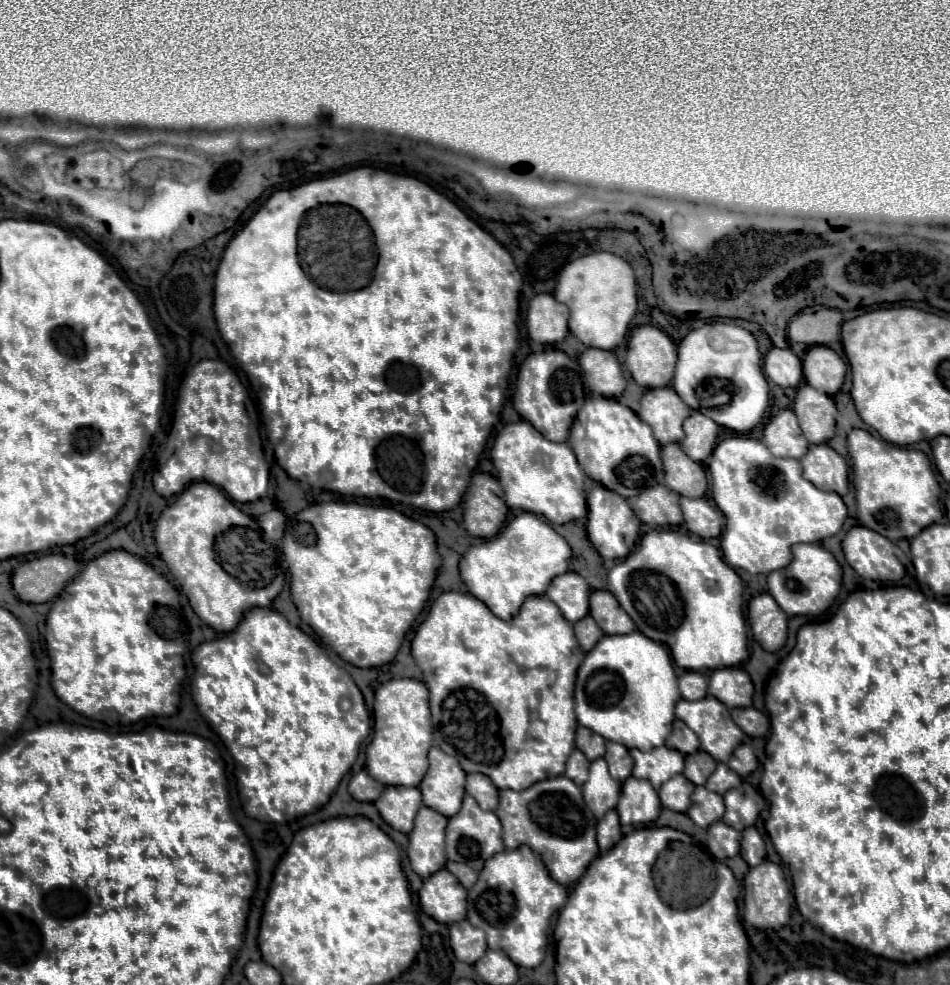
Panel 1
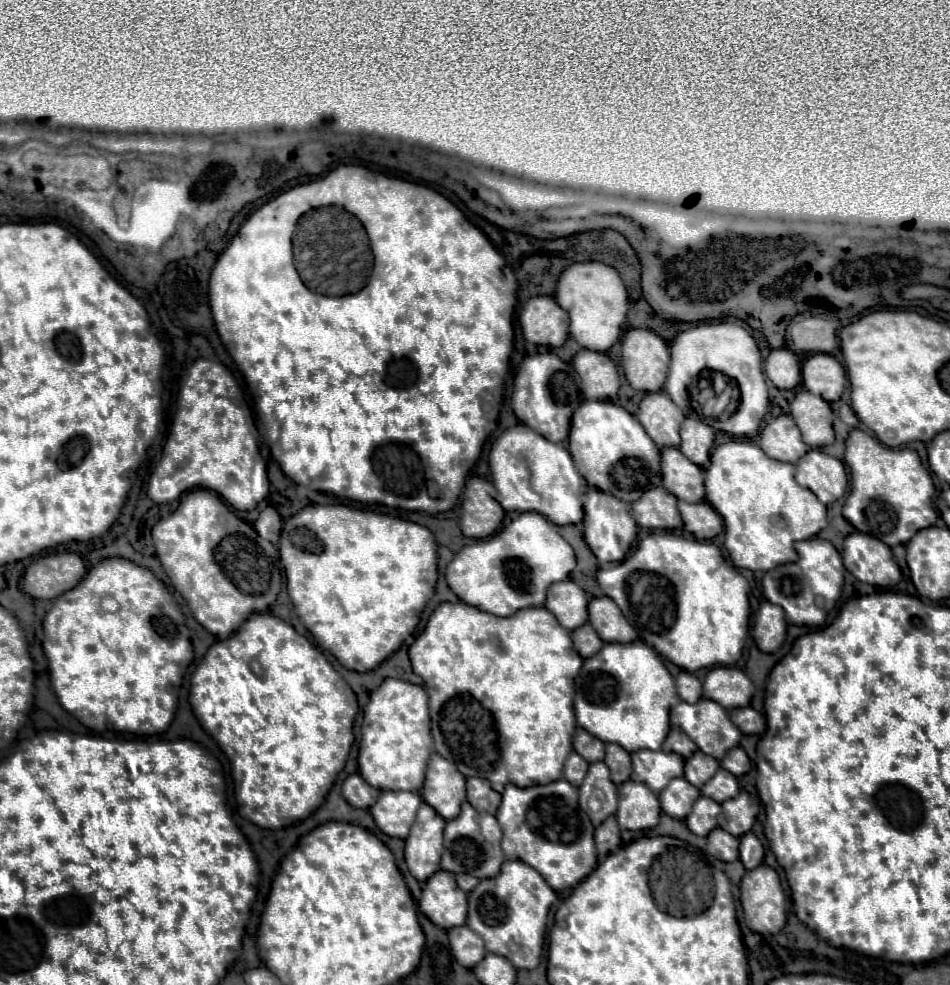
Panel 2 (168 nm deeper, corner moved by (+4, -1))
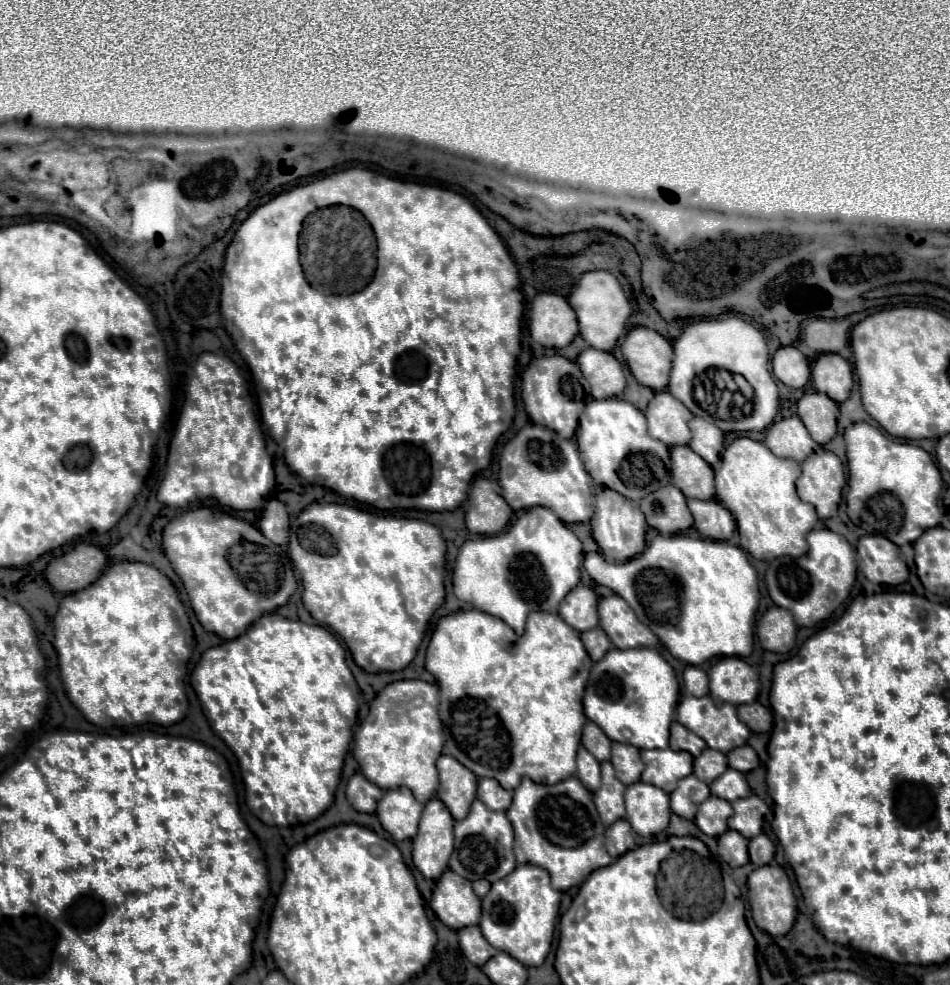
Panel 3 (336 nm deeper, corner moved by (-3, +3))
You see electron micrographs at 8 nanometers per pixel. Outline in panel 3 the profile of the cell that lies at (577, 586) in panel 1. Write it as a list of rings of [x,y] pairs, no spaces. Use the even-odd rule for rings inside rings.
[[[579,583],[573,591],[569,591],[565,601],[561,601],[559,615],[567,625],[571,625],[577,631],[593,629],[599,623],[597,601],[599,597],[595,595],[595,591]]]

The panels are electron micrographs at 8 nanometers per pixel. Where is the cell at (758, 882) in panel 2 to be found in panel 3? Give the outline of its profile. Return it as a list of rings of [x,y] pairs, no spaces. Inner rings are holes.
[[[775,863],[755,867],[753,873],[749,875],[747,885],[749,885],[749,905],[751,905],[753,921],[757,923],[757,927],[767,931],[773,937],[785,935],[795,921],[795,895],[785,871]]]

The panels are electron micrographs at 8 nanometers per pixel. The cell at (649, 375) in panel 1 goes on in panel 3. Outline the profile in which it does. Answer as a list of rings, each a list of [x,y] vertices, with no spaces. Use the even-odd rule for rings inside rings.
[[[633,327],[627,333],[621,351],[633,377],[641,385],[653,391],[667,389],[673,347],[663,335],[647,327]]]

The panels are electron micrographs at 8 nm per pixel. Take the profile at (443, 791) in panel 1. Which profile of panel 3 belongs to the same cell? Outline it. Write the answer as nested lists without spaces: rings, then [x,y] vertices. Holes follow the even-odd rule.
[[[441,755],[437,759],[437,769],[439,769],[437,797],[447,805],[455,819],[465,817],[471,801],[475,799],[477,777],[469,769],[465,769],[455,757],[449,755]]]

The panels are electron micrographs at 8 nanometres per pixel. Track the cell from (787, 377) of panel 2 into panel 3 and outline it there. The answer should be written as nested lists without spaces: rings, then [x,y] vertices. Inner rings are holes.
[[[779,347],[771,363],[773,375],[787,387],[803,387],[809,381],[809,361],[797,347]]]

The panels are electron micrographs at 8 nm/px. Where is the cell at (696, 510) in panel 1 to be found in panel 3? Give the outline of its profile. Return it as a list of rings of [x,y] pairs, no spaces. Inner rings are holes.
[[[689,499],[687,505],[689,505],[689,511],[695,519],[695,529],[703,537],[725,541],[733,535],[733,531],[735,531],[733,515],[719,501],[715,501],[715,499],[711,499],[711,501]]]

